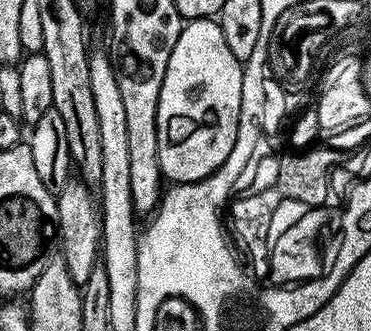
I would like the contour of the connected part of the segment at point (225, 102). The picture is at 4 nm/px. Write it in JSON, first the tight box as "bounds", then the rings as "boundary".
{"bounds":[158,18,247,183],"boundary":[[[212,18],[191,19],[182,26],[179,41],[171,49],[171,61],[167,61],[166,76],[158,101],[158,163],[166,180],[178,183],[198,183],[218,171],[227,161],[235,145],[235,137],[241,120],[241,100],[246,98],[247,80],[243,65],[231,53],[227,41],[223,41],[223,29]]]}

